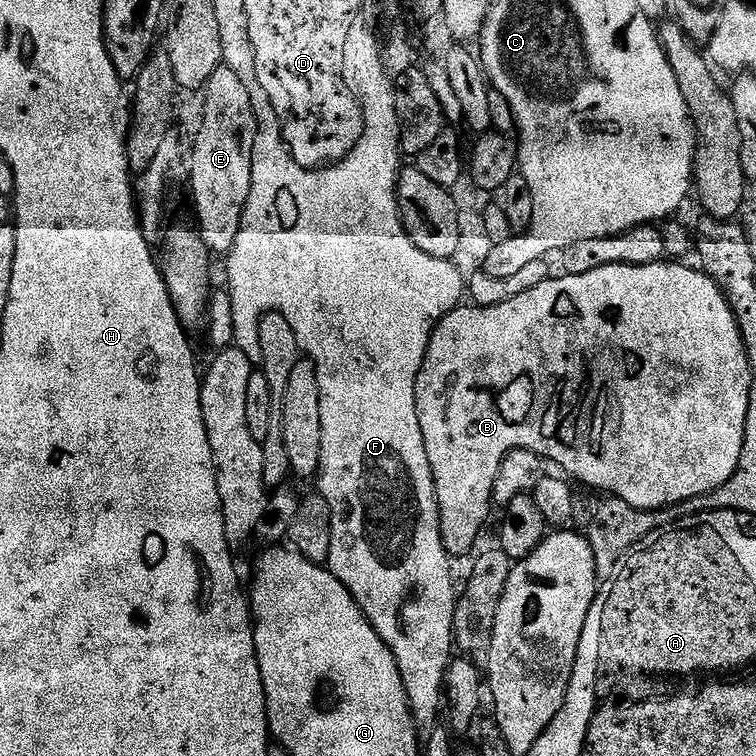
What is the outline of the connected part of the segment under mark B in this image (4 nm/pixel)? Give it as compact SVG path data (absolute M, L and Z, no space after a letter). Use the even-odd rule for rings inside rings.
M684 262L604 264L601 268L591 268L586 274L578 274L577 276L560 274L560 277L557 278L556 276L547 281L546 288L549 288L549 291L542 290L538 294L531 293L530 298L525 300L522 306L514 307L510 310L498 310L496 312L493 312L490 306L471 306L472 308L461 306L455 312L448 313L437 324L436 329L432 331L432 337L428 343L428 353L424 359L424 365L418 374L418 382L416 383L416 409L418 410L418 418L420 419L420 429L424 435L426 454L432 467L432 476L436 479L436 501L440 507L440 533L444 539L444 549L447 552L450 554L468 552L475 546L476 539L479 538L480 531L483 530L484 523L488 520L488 515L491 514L492 508L494 509L492 491L496 489L496 479L500 473L502 462L508 453L514 452L518 448L529 450L548 448L549 457L547 456L547 459L549 461L552 459L558 467L565 468L569 472L567 475L573 481L581 480L582 483L589 484L592 488L601 488L604 494L611 494L617 500L624 500L640 512L659 512L661 510L675 509L675 504L680 504L680 506L687 505L688 501L699 496L708 496L714 490L721 488L726 481L732 479L732 475L736 473L737 468L740 466L740 459L744 453L744 431L746 430L746 422L748 421L748 407L754 398L754 392L752 392L752 372L754 372L754 365L752 365L748 357L748 348L744 345L744 339L736 321L736 313L732 311L727 297L721 292L720 287L716 285L715 280L707 272L703 270L697 270L695 272L694 269L687 268L686 265L688 264Z

